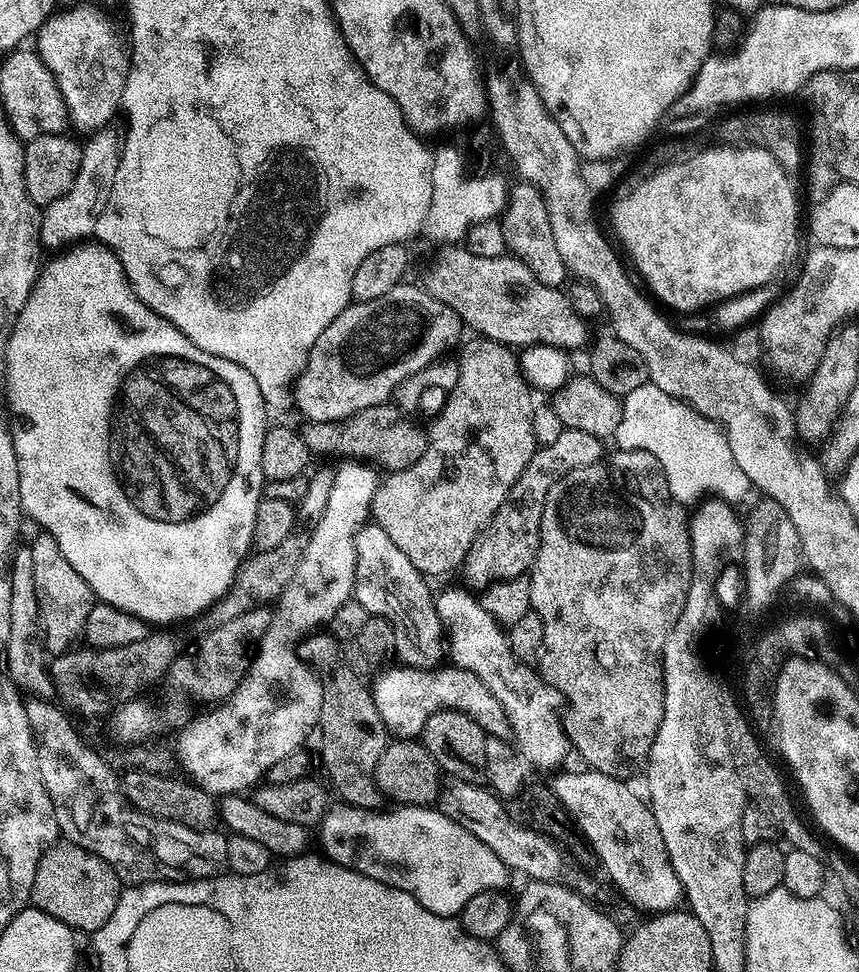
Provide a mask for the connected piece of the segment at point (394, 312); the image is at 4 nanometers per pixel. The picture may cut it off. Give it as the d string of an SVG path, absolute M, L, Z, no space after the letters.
M401 282L394 290L386 290L373 300L349 304L326 330L322 330L322 334L318 334L318 342L314 342L306 366L294 385L294 408L305 416L305 421L313 424L334 422L358 414L358 410L385 403L403 379L435 365L444 356L443 352L452 347L455 349L461 343L462 321L458 313L438 302L438 298L424 291L419 283L408 283Z

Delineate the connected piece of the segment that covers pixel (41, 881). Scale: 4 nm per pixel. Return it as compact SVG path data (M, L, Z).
M60 838L45 847L38 862L30 904L50 914L50 918L58 918L58 922L77 933L91 934L106 923L110 914L114 914L121 891L119 878L102 858L68 839Z

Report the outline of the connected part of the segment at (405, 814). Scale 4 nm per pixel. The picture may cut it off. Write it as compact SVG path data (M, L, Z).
M336 802L325 812L323 820L318 825L320 844L323 855L336 864L346 866L358 874L366 874L366 878L374 878L374 882L382 882L386 886L394 886L398 890L406 890L430 914L439 916L459 917L460 911L470 902L470 898L483 892L499 892L507 889L510 870L486 846L486 842L478 842L470 830L458 826L446 814L440 812L439 807L429 806L392 806L389 812L375 808L355 808L353 804Z

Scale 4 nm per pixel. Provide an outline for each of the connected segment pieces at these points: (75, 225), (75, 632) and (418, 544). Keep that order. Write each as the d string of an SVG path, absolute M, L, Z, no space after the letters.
M112 130L95 131L87 141L83 141L82 166L78 170L78 178L66 195L59 196L43 209L42 241L43 245L53 244L56 250L75 245L85 238L91 237L98 226L98 218L102 210L106 210L106 202L110 198L110 190L114 190L114 176L118 174L121 137L116 137Z
M40 534L36 541L31 541L30 547L34 558L34 590L38 594L45 649L52 654L67 652L77 643L76 639L79 641L83 637L86 620L94 603L92 591L82 574L78 574L78 570L66 562L54 537Z
M483 338L472 339L476 340L470 341L468 345L465 343L459 349L459 352L461 351L460 360L458 359L458 363L456 364L458 380L455 382L453 388L447 391L445 405L442 406L440 412L431 421L432 428L429 427L427 429L428 445L422 454L422 458L418 458L418 462L414 462L414 466L410 466L406 470L387 473L381 479L375 494L372 496L371 519L378 526L382 526L382 530L386 530L386 534L390 536L390 542L394 542L394 546L398 546L398 550L402 550L402 554L406 554L406 558L410 558L410 562L414 562L416 569L419 572L423 572L425 577L428 578L433 578L432 576L444 576L447 572L454 571L455 568L457 571L463 565L466 554L470 550L472 543L476 541L476 537L479 536L480 530L490 523L493 514L502 506L502 502L510 494L514 482L518 482L522 470L526 470L530 458L536 453L538 447L532 430L533 393L530 391L529 385L524 383L523 376L520 375L517 353L507 344L499 344L493 340Z

